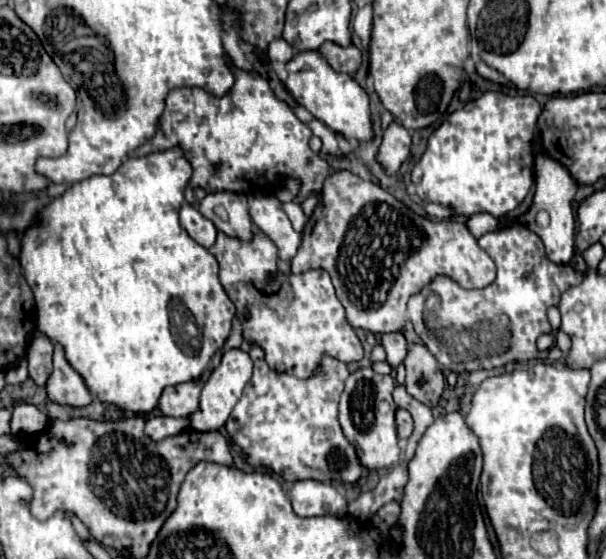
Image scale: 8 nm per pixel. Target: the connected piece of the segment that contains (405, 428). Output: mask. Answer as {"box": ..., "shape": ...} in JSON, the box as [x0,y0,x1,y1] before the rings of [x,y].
{"box":[396,410,414,438],"shape":[[[396,410],[396,432],[398,432],[398,438],[408,438],[412,434],[412,428],[414,428],[414,422],[412,422],[412,416],[410,412],[406,410]]]}

